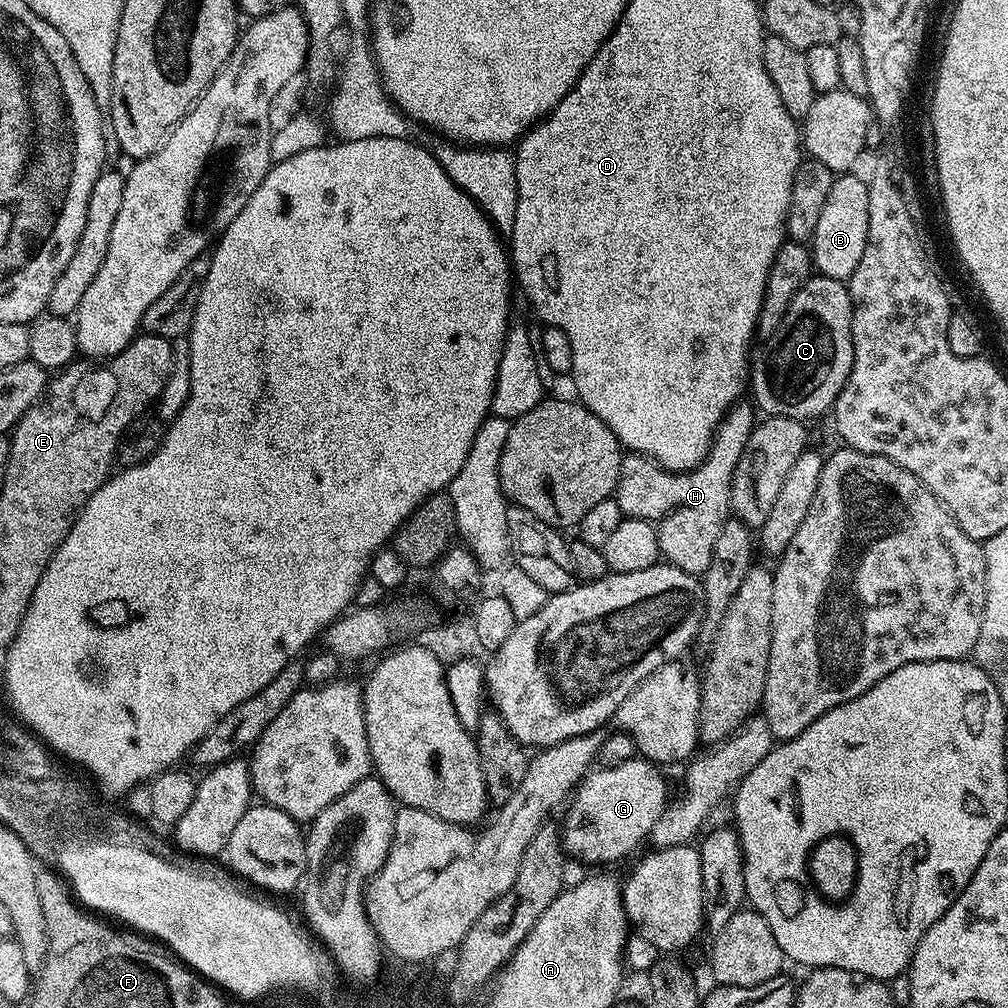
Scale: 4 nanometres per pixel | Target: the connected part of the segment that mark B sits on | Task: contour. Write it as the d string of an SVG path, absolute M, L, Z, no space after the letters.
M840 174L830 186L830 195L822 206L822 214L818 218L818 230L814 230L810 241L810 251L815 271L822 276L835 280L849 281L854 270L858 270L858 262L862 262L862 253L866 251L866 230L870 226L870 194L867 183L853 174Z

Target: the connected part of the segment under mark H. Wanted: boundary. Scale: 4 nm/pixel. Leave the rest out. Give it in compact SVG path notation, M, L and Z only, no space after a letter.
M737 402L728 409L724 415L724 421L716 430L712 446L708 450L708 457L697 468L692 468L688 472L667 472L655 460L639 454L625 455L620 461L620 473L614 499L621 513L625 517L650 524L658 534L661 557L683 572L702 574L708 569L710 558L714 554L714 541L718 538L718 530L722 530L724 521L729 519L730 490L732 489L734 470L738 466L738 458L742 458L742 454L746 450L746 442L758 420L753 405L744 403Z

